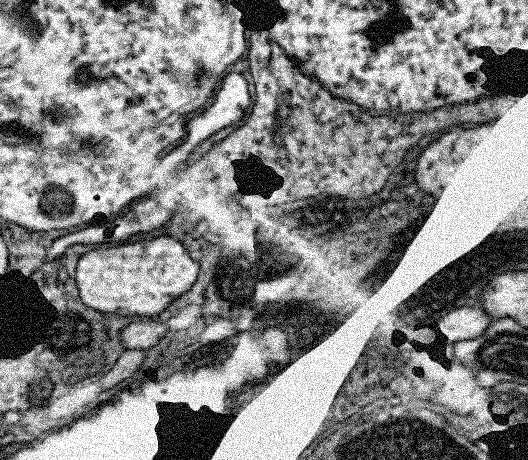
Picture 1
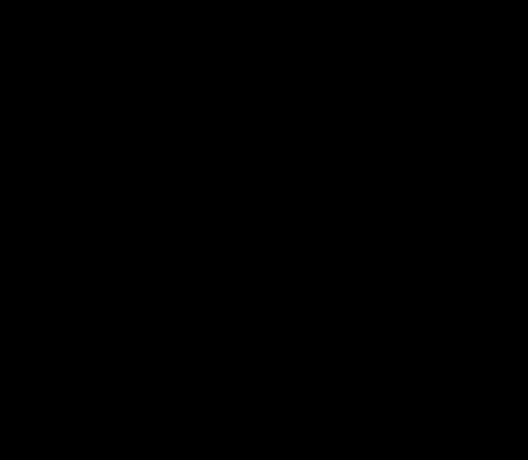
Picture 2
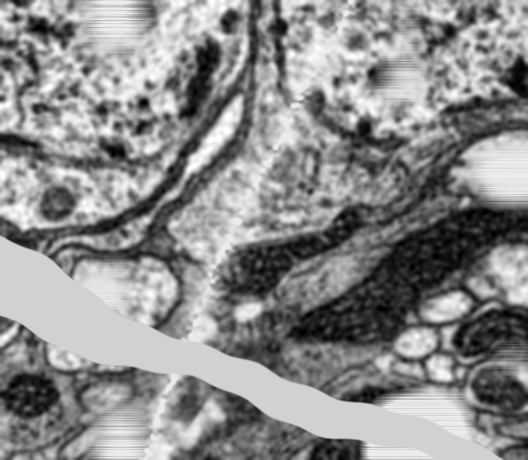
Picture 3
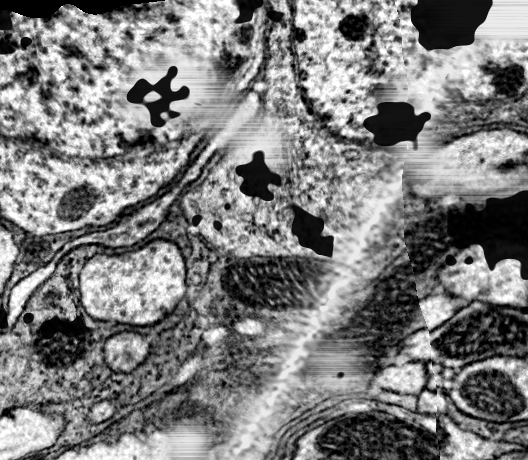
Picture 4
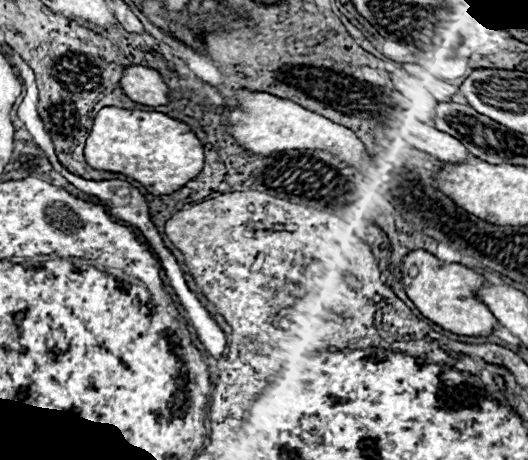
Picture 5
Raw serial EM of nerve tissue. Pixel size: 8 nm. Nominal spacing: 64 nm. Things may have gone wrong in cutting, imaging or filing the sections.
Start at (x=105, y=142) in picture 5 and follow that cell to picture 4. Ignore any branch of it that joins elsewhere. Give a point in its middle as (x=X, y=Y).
(x=149, y=282)

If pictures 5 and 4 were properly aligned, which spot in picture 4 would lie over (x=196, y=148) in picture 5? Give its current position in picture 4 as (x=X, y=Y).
(x=176, y=293)

